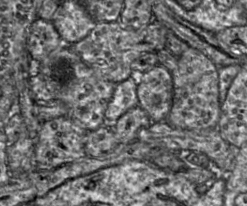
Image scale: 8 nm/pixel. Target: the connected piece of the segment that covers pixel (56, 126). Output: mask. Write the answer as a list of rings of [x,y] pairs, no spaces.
[[[68,116],[42,122],[34,151],[36,170],[52,170],[85,157],[88,132]]]

